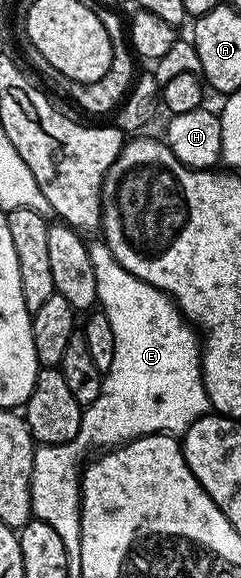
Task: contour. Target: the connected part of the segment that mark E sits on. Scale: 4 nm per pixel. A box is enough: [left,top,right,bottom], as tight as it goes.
[31,242,210,546]

